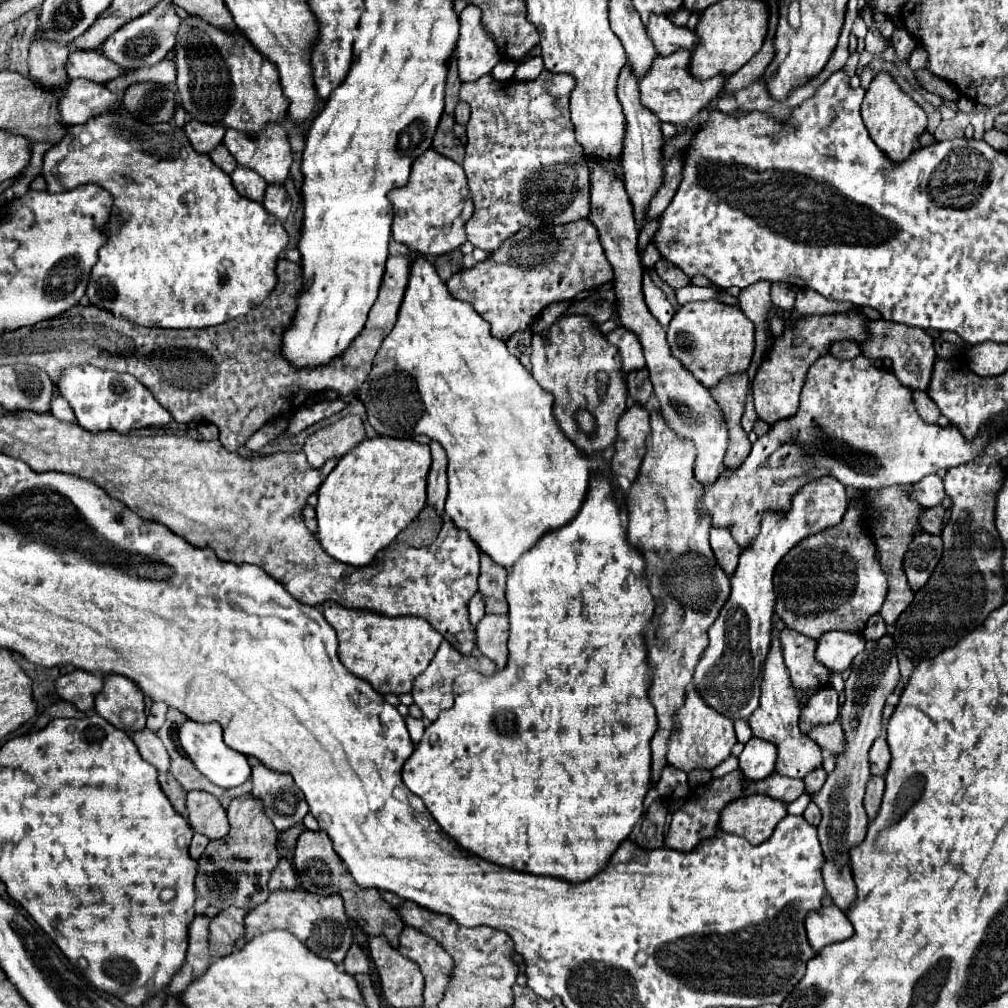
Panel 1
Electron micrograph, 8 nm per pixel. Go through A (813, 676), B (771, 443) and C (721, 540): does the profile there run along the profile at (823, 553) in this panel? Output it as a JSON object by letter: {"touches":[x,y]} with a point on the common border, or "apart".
{"A":{"touches":[800,633]},"B":{"touches":[858,488]},"C":"apart"}

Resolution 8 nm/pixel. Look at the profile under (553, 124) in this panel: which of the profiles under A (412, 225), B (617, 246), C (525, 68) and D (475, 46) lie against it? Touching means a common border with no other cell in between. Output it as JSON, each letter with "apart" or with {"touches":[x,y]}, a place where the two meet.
{"A":{"touches":[472,201]},"B":{"touches":[589,189]},"C":{"touches":[528,80]},"D":{"touches":[476,79]}}

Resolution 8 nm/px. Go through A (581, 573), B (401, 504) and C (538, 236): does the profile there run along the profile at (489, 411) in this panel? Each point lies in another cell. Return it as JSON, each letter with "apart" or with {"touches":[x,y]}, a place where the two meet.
{"A":{"touches":[574,517]},"B":{"touches":[395,437]},"C":{"touches":[475,311]}}

